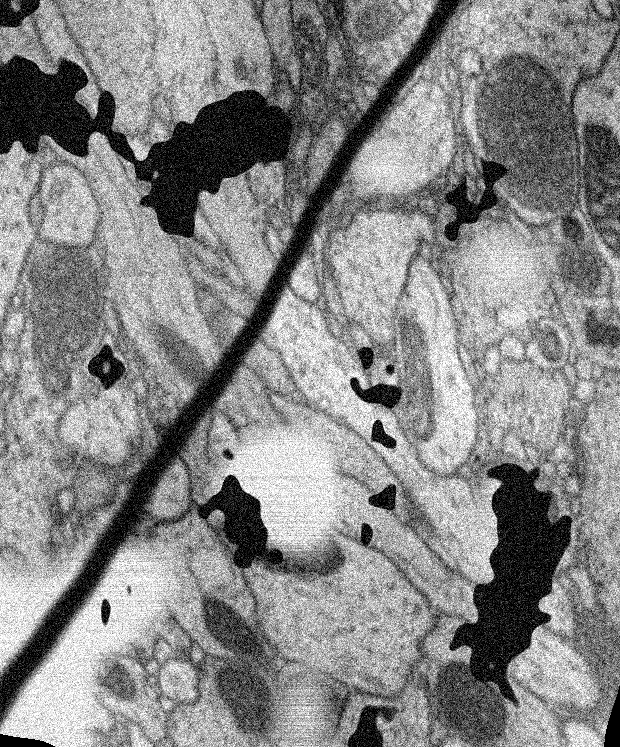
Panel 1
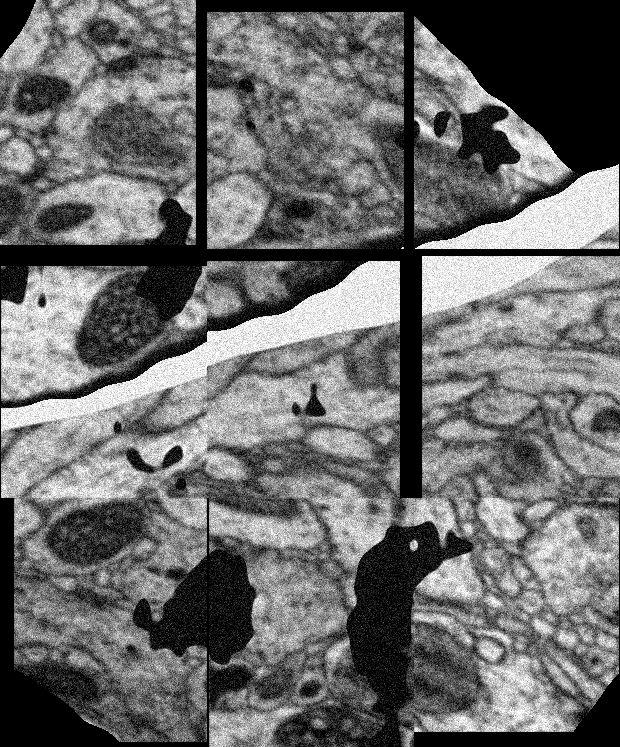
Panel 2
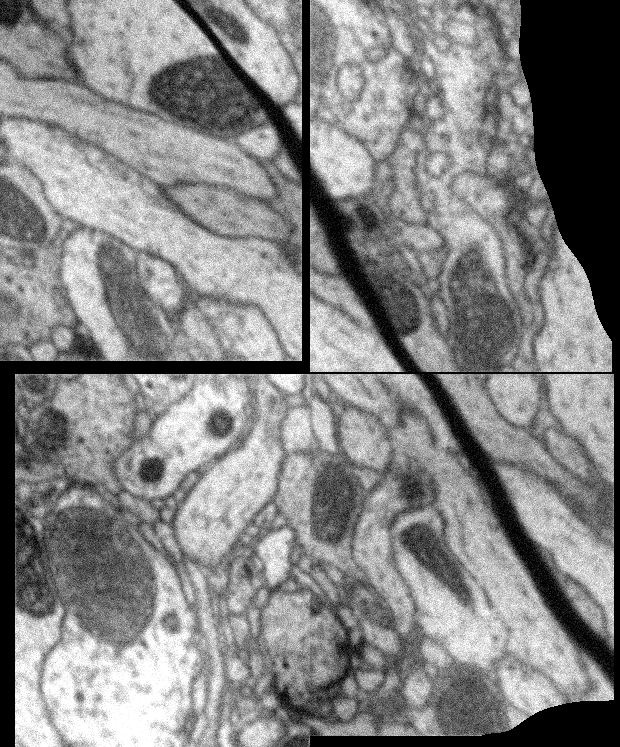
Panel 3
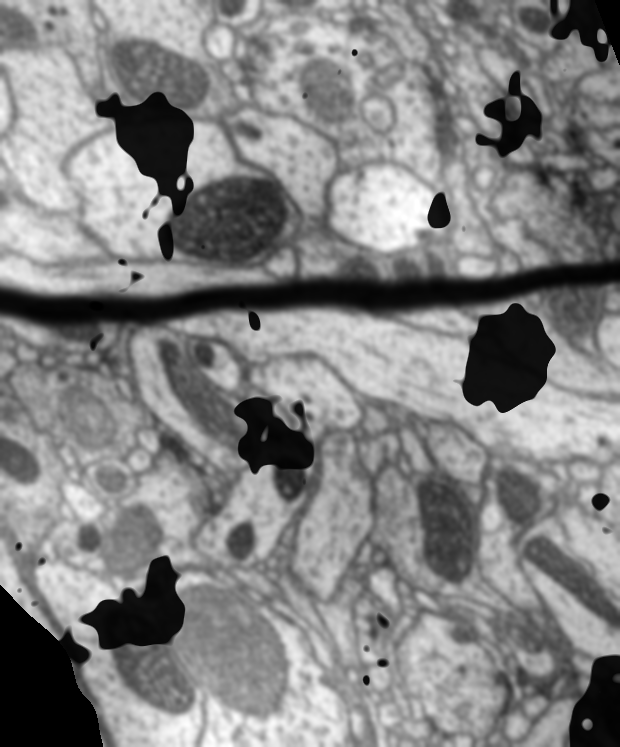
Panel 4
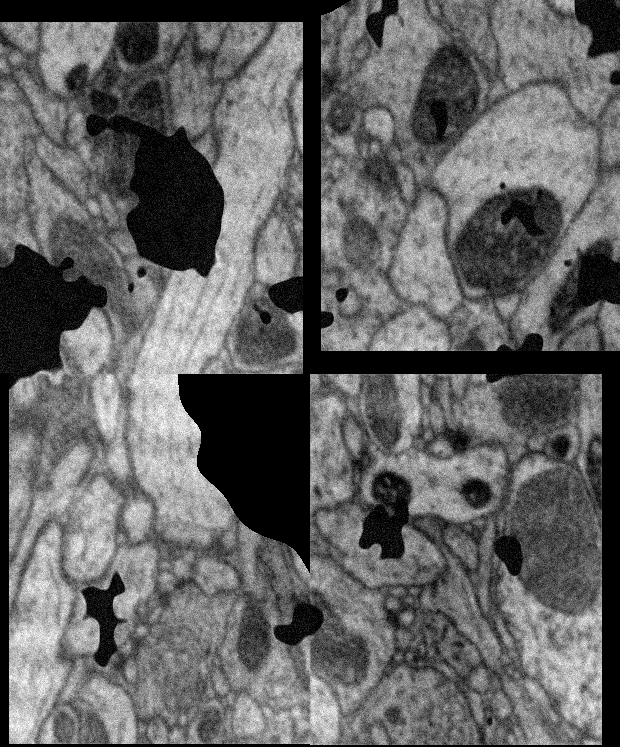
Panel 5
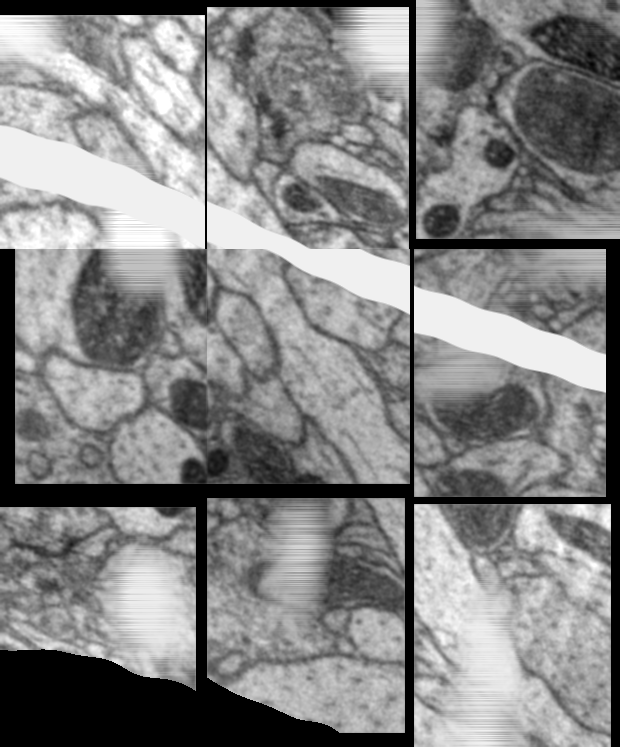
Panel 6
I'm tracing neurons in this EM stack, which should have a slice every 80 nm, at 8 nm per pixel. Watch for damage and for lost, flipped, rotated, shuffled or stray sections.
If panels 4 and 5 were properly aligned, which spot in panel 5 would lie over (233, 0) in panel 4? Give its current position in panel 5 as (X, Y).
(339, 115)

